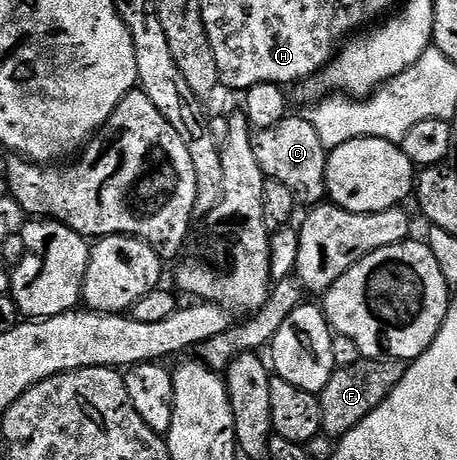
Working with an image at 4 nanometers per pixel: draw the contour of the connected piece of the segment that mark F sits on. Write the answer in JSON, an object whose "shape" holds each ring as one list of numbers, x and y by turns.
{"shape":[[362,359,352,367,334,369,327,387,319,394,321,398,321,410,323,419,321,420,321,431,324,436,340,439,347,435,360,421,367,419,387,395,403,379,407,365,403,361,371,361]]}

